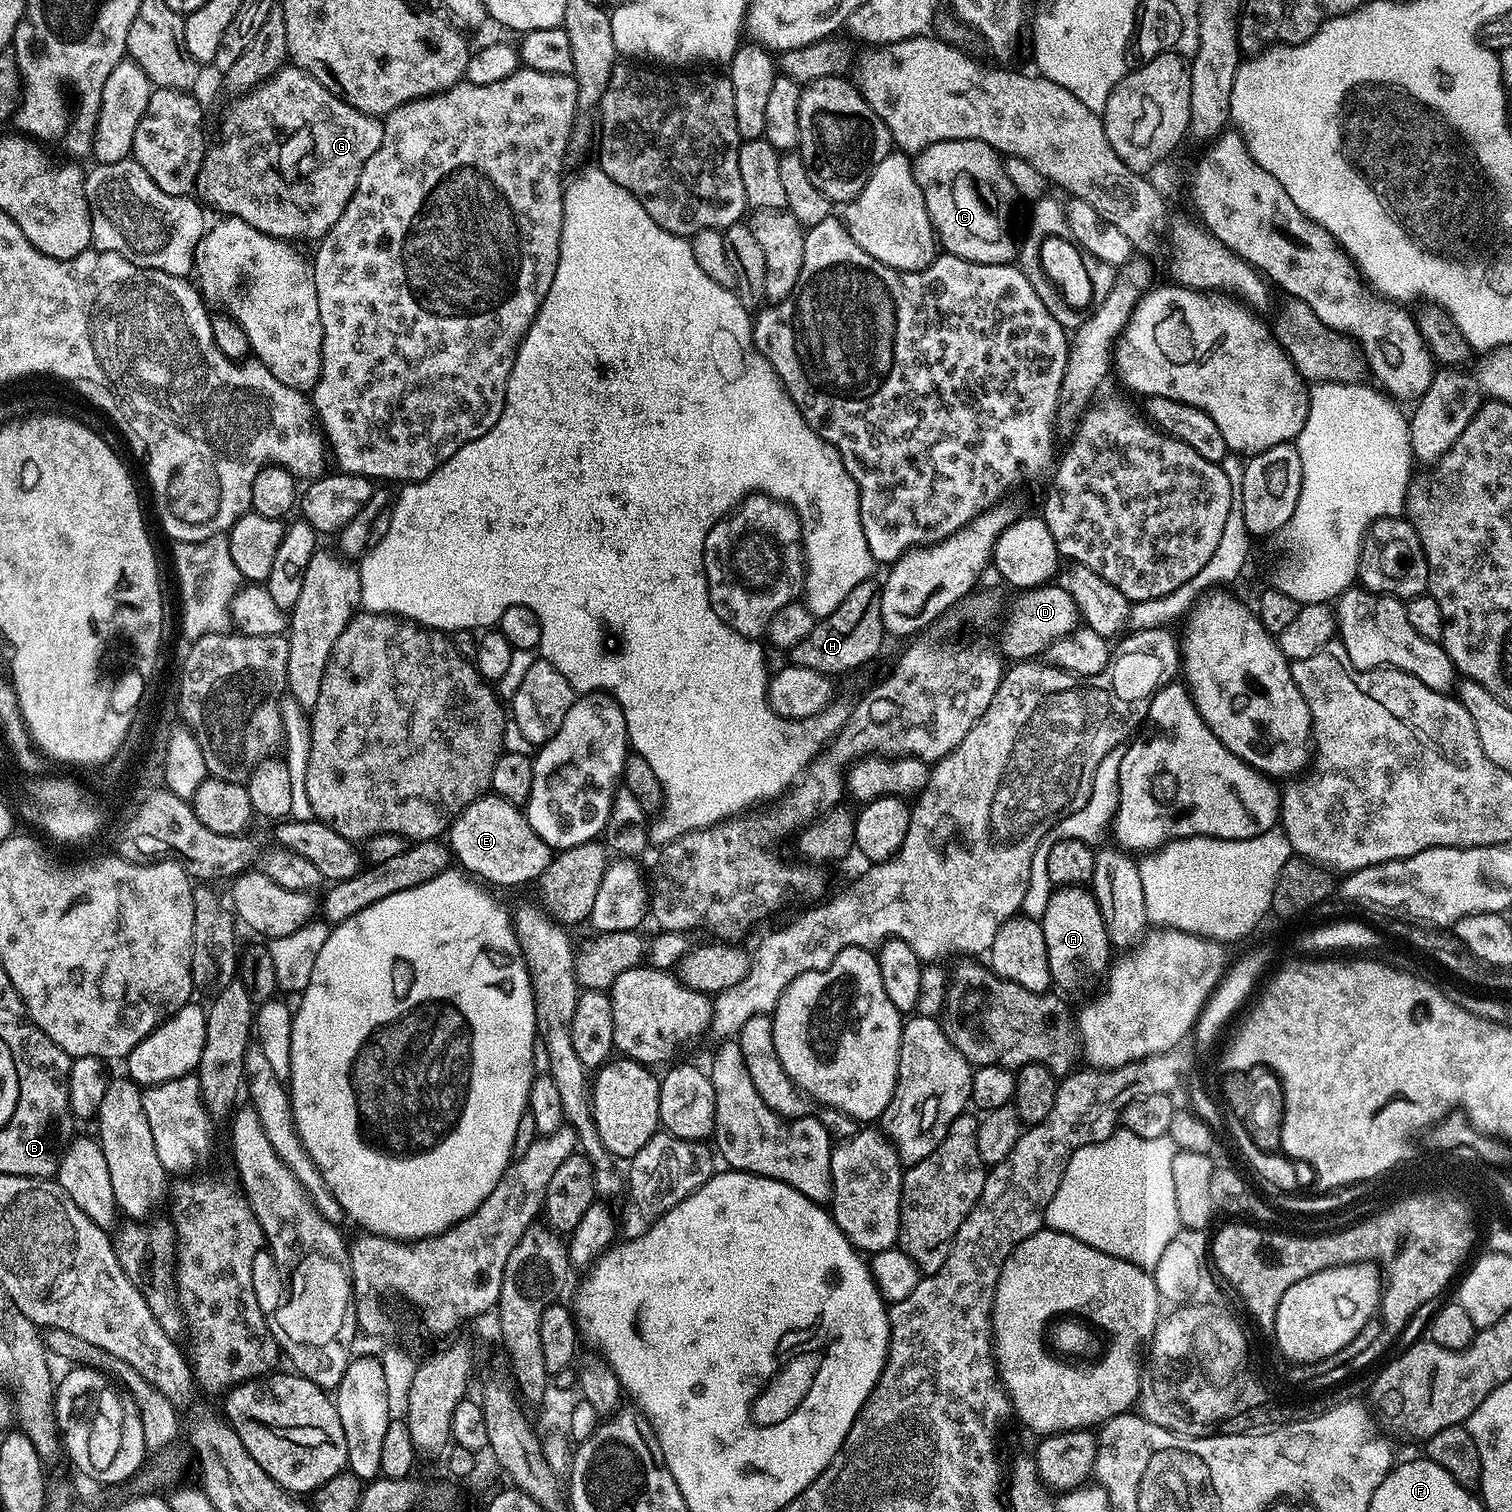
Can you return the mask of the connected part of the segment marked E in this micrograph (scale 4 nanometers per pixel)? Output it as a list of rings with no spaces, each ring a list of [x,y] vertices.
[[[495,794],[479,796],[474,803],[466,806],[466,810],[448,829],[446,840],[465,873],[481,881],[489,880],[492,884],[539,881],[548,863],[554,859],[553,849],[534,832],[527,815],[517,805]]]

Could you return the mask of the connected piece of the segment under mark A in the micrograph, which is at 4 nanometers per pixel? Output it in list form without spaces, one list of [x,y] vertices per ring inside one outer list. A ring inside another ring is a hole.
[[[1066,884],[1053,887],[1044,916],[1039,919],[1042,934],[1046,934],[1046,954],[1050,962],[1050,974],[1059,984],[1076,984],[1105,971],[1110,964],[1110,941],[1102,910],[1087,887]]]

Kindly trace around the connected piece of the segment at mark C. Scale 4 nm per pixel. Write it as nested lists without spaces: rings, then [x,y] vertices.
[[[943,140],[937,144],[931,144],[915,157],[914,167],[916,170],[916,181],[920,184],[926,198],[926,208],[932,219],[932,224],[936,228],[936,234],[943,251],[949,256],[961,256],[963,260],[978,262],[979,264],[1012,264],[1018,256],[1018,240],[1012,237],[1012,200],[1014,193],[1010,178],[1006,178],[1004,160],[999,152],[993,150],[986,142],[977,140]]]

